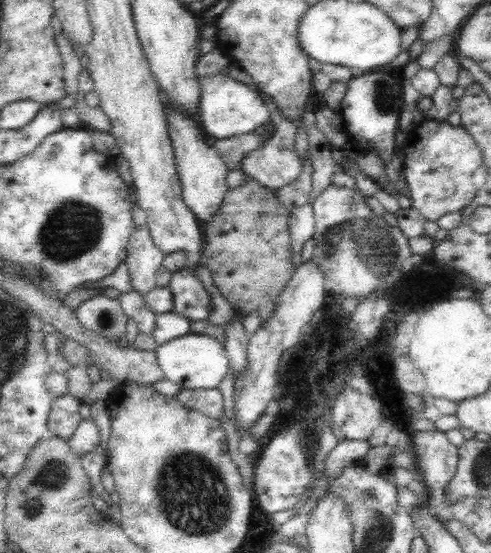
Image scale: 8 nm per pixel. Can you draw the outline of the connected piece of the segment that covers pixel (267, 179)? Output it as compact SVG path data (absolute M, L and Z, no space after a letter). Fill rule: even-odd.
M230 63L228 76L245 83L248 87L256 90L261 95L262 101L269 109L269 117L273 124L273 134L270 134L266 138L264 146L244 154L243 158L239 161L239 169L246 177L253 179L253 181L257 181L262 187L267 187L272 191L276 191L283 185L290 183L293 179L296 179L296 176L302 171L302 167L299 164L296 152L294 151L297 122L290 118L286 118L284 112L278 108L278 104L270 98L270 95L266 94L266 92L262 92L262 90L260 90L260 85L254 82L252 76L250 76L249 73L246 73L244 69L241 69L236 63Z

